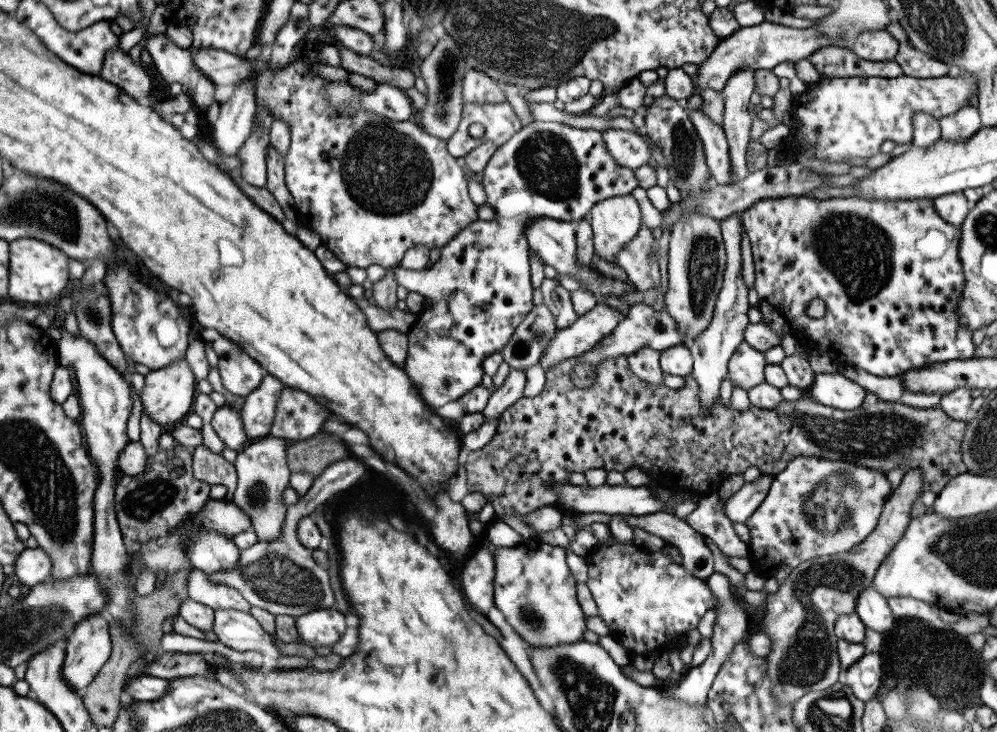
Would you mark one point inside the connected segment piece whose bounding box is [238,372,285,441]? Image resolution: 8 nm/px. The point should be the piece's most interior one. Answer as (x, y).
(256, 411)

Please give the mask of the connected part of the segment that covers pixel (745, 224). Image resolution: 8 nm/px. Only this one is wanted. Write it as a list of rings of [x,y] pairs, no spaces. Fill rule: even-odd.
[[[803,195],[764,198],[757,199],[753,206],[742,211],[740,218],[743,231],[750,243],[754,266],[753,287],[757,293],[756,305],[761,313],[760,322],[768,326],[779,339],[783,339],[788,345],[803,343],[804,340],[811,348],[827,354],[837,364],[857,367],[873,376],[880,377],[895,376],[904,373],[907,369],[920,369],[927,365],[973,357],[973,351],[976,348],[971,342],[973,331],[958,323],[956,311],[957,305],[960,304],[961,291],[963,291],[963,272],[961,272],[960,260],[957,258],[960,229],[953,228],[951,224],[947,224],[937,216],[931,199],[875,200],[854,196],[819,200]],[[813,298],[821,298],[825,304],[824,315],[820,318],[810,318],[805,313]]]

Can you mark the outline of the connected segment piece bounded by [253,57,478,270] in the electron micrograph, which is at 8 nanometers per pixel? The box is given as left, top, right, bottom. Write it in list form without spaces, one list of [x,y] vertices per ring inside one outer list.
[[[292,58],[285,66],[270,69],[269,62],[265,62],[262,69],[254,78],[255,104],[266,106],[275,119],[281,119],[287,126],[290,134],[288,149],[282,158],[284,164],[284,183],[287,192],[292,196],[295,206],[301,212],[307,212],[311,218],[311,229],[319,236],[320,244],[331,251],[337,260],[347,267],[365,269],[370,264],[378,264],[383,269],[395,269],[400,266],[400,260],[405,251],[413,246],[423,246],[431,249],[441,249],[449,240],[452,240],[460,230],[477,221],[476,206],[467,195],[467,178],[463,174],[460,160],[453,158],[446,149],[446,140],[427,134],[420,126],[410,121],[393,122],[387,117],[372,113],[365,109],[356,110],[353,114],[335,113],[331,111],[326,99],[327,79],[316,75],[310,64],[302,59]]]

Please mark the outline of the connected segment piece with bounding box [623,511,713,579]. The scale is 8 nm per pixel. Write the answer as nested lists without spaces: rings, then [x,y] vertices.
[[[657,511],[647,515],[623,515],[626,524],[655,534],[668,546],[681,554],[680,565],[695,578],[706,579],[713,572],[711,551],[685,521],[671,513]]]

